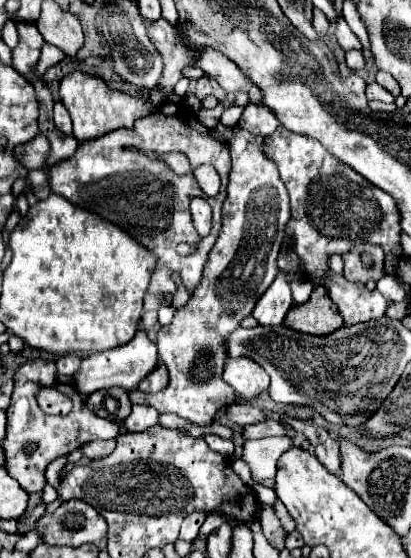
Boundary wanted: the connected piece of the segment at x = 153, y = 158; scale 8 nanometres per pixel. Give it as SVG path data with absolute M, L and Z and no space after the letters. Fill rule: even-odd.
M161 103L151 115L139 119L135 123L135 129L119 129L111 135L103 135L103 139L81 143L71 159L65 159L49 169L49 183L53 193L63 195L73 205L115 223L137 243L157 255L157 267L151 277L149 293L173 295L177 291L177 285L171 279L171 271L177 269L181 271L189 297L193 297L193 291L203 277L207 253L213 249L221 231L221 207L227 197L227 181L231 171L231 159L227 153L227 143L215 139L211 131L199 123L197 115L187 103ZM173 151L183 153L193 169L205 163L213 165L221 177L219 195L205 195L193 171L185 175L173 173L161 159L165 153ZM195 197L207 199L213 209L213 227L205 239L199 239L189 211L189 203ZM179 243L201 243L201 251L191 257L179 257L175 253L175 247Z

